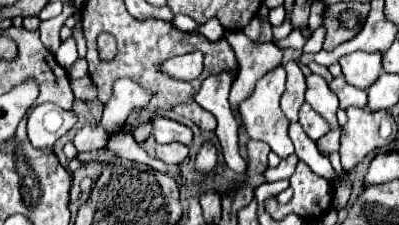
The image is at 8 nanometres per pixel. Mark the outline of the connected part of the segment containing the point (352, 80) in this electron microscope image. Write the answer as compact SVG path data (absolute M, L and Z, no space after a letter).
M358 51L342 57L338 61L342 65L342 73L346 81L358 89L368 89L382 75L382 53Z

